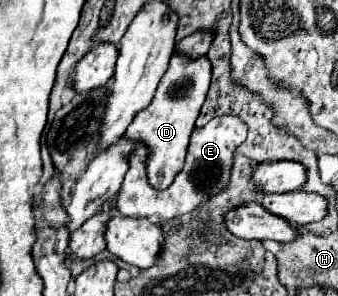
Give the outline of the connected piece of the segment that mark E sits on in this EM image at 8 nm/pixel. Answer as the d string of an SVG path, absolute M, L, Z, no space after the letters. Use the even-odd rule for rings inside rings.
M232 115L214 117L202 129L194 129L184 169L176 175L174 183L164 191L150 187L150 183L146 179L146 165L144 165L146 149L144 147L134 149L128 155L130 169L128 169L124 183L114 201L116 211L126 217L146 217L152 221L168 221L168 219L180 217L184 213L190 213L194 207L198 207L200 203L210 199L214 193L220 193L228 185L234 151L246 139L246 131L248 129L246 129L244 121L240 121L238 117L232 117ZM132 165L136 165L136 167L132 169Z

